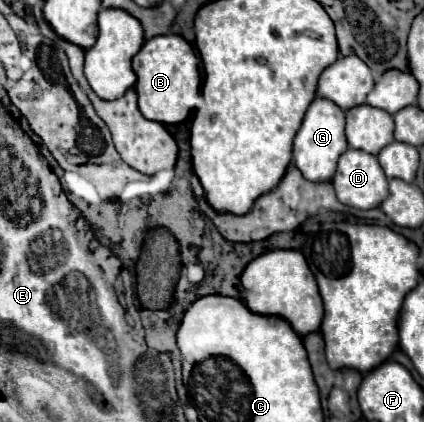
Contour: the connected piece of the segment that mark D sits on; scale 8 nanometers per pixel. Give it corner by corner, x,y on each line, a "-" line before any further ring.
354,148
340,156
332,186
342,204
360,210
380,206
388,194
388,178
382,174
378,158

